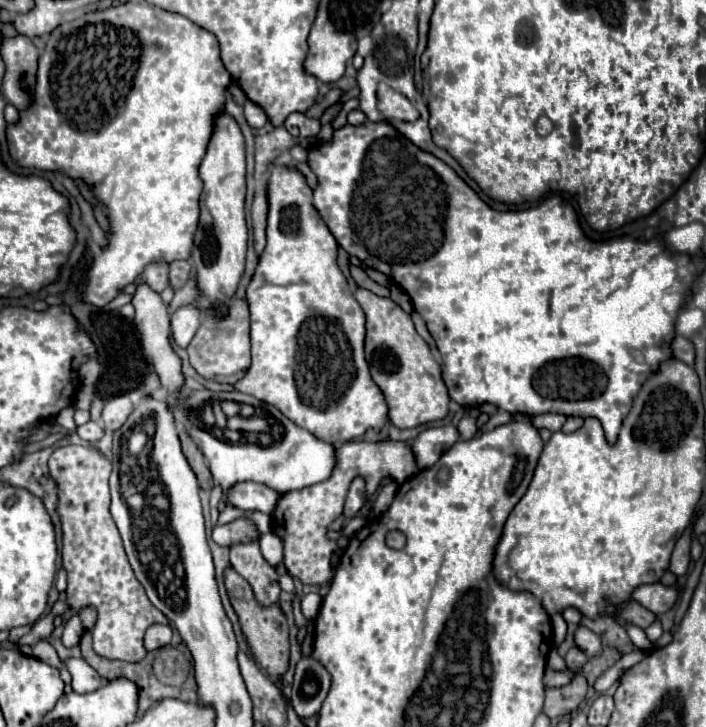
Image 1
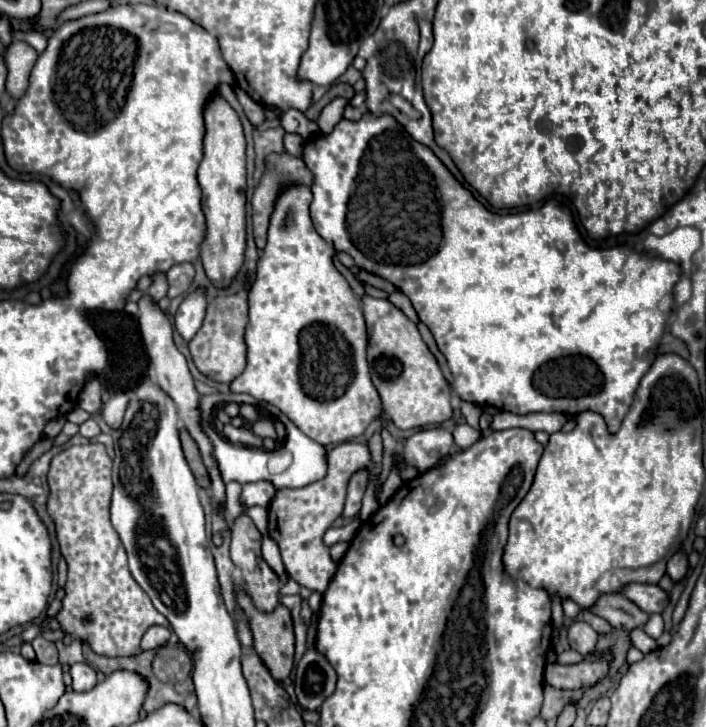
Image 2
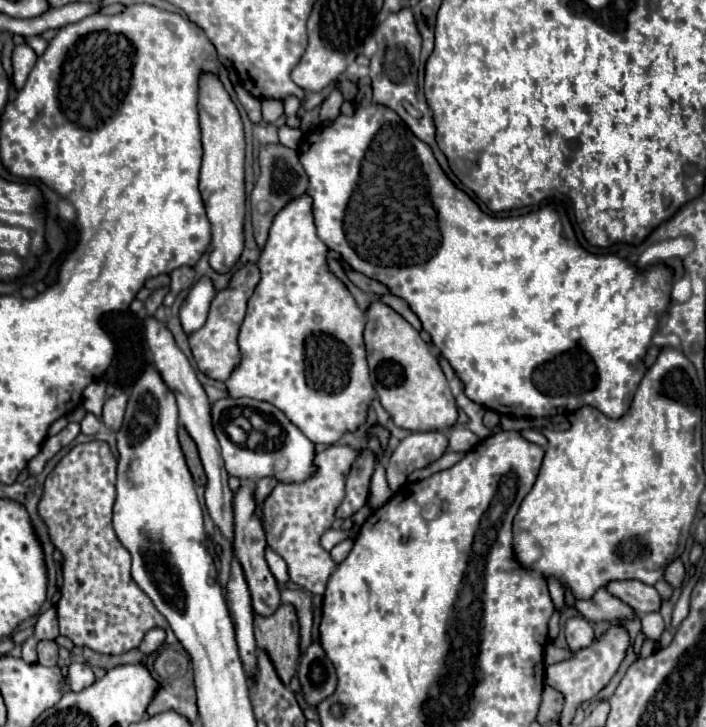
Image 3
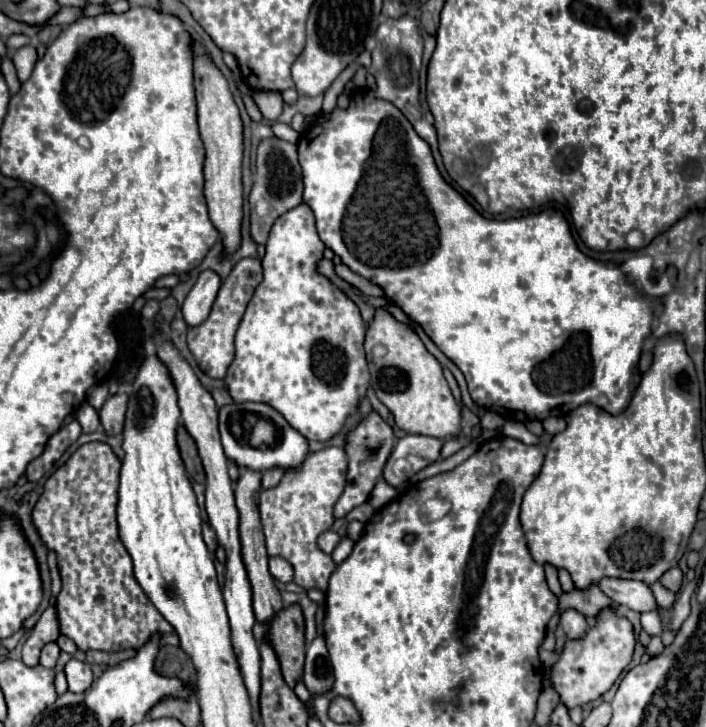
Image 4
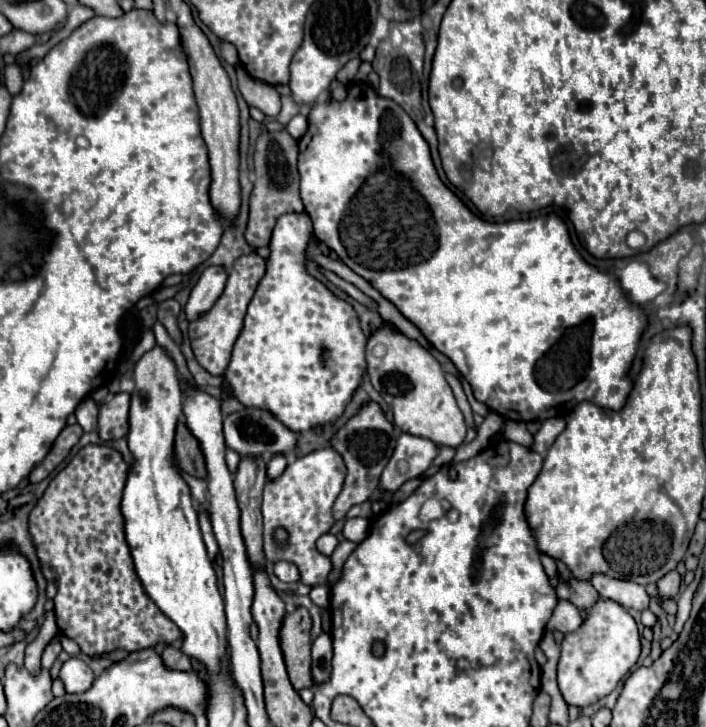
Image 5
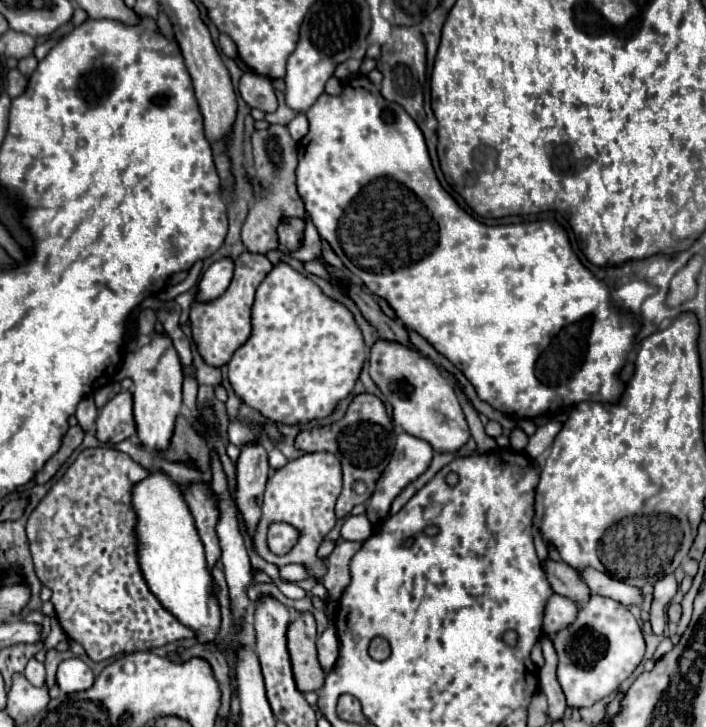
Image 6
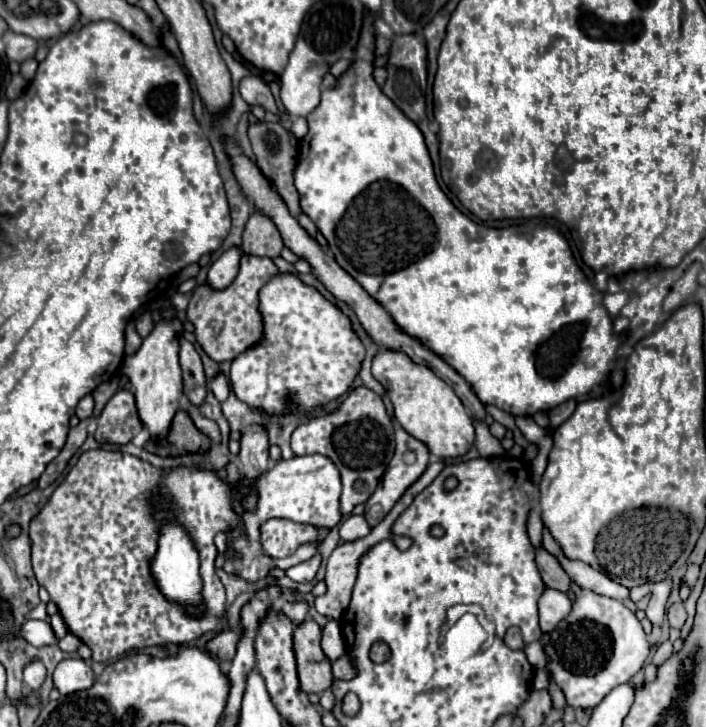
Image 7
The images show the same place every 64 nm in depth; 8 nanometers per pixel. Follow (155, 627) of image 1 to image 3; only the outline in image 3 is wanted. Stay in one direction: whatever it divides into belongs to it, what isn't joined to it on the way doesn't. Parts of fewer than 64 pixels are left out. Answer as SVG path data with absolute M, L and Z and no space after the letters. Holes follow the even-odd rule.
M154 628L144 636L144 640L140 644L140 652L144 652L148 656L148 654L156 652L158 647L160 647L160 628Z

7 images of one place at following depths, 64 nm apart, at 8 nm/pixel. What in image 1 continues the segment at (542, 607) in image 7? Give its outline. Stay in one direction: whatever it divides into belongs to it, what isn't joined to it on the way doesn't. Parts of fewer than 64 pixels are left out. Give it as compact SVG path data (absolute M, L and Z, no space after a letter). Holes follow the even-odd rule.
M578 626L576 632L574 632L574 644L588 656L598 656L600 650L602 650L602 642L598 638L598 634L594 634L590 628L586 626Z

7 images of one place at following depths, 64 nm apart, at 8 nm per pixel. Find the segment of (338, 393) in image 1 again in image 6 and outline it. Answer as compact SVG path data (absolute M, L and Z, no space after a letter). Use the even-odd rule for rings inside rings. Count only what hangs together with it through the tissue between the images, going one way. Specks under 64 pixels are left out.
M286 218L286 222L280 222L278 226L278 250L280 252L292 252L300 248L300 238L302 238L302 230L304 230L304 220L296 220L296 218ZM278 264L256 290L252 336L228 362L228 380L236 396L266 418L286 424L306 424L316 418L326 418L336 408L336 402L352 392L364 360L366 348L362 332L350 310L340 302L326 298L312 280L292 270L288 264Z

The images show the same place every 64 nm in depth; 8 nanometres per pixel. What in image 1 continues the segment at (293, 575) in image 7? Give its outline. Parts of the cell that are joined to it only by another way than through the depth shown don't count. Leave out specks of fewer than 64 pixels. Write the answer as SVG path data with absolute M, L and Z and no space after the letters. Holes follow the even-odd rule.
M276 534L260 536L260 550L262 550L262 556L266 558L266 562L270 566L276 568L282 562L282 542Z

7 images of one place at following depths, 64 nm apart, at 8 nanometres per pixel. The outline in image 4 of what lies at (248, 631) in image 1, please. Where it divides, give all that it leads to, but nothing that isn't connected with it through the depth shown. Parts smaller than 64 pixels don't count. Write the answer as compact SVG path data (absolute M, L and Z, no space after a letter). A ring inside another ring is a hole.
M292 604L288 610L284 608L274 616L270 626L256 622L253 626L253 635L258 642L268 636L272 642L282 674L290 688L294 688L304 676L304 652L306 652L306 626L304 614L298 604Z

